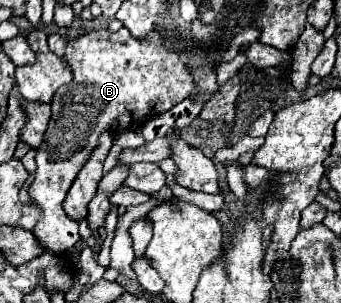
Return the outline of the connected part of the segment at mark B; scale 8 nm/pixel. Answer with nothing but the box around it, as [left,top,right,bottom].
[28,28,194,254]

